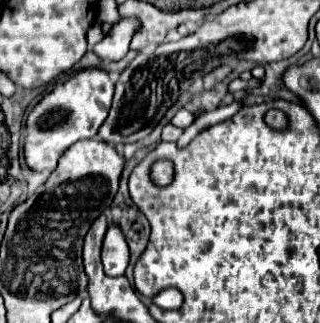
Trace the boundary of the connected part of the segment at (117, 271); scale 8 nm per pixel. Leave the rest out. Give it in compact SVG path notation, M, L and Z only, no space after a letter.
M110 224L106 238L104 238L104 246L102 246L102 266L104 272L108 276L122 276L126 266L128 266L128 244L120 232L118 226Z

